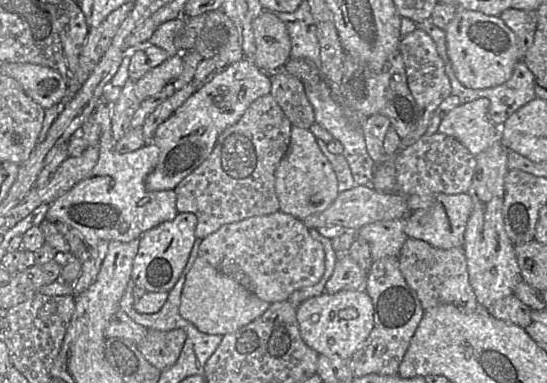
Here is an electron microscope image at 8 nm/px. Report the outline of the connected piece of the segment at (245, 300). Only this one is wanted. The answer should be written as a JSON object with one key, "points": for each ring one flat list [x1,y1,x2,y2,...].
{"points":[[197,257,186,275,179,313,200,332,224,336,232,334,260,318,270,305,233,279,220,273,203,258]]}

